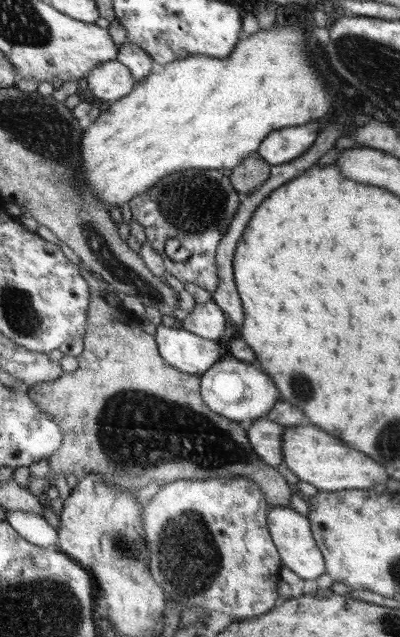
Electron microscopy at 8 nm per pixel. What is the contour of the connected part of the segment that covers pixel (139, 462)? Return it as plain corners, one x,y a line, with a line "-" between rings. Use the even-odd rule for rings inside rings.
81,270
81,276
89,282
91,301
87,309
87,329
83,352
78,356
78,369
63,373
55,380
43,381
26,389
41,411
48,412
64,431
64,440
58,452
48,460
51,469
47,479
37,479
31,474
29,491
44,497
50,486
56,484
60,474
70,474
80,482
85,476
100,474
114,488
137,489
157,482
167,485
177,480
209,480
211,478
247,478
253,480
264,491
272,507
289,507
291,494
296,490
289,483
283,469
269,466
254,453
248,433
237,421
213,412
205,404
200,392
200,376
181,372
173,368
160,355
159,345
153,334
139,328
131,314
123,314
119,324
119,307
109,306
105,300
107,283
91,275
91,270
-
113,314
113,320
107,318

